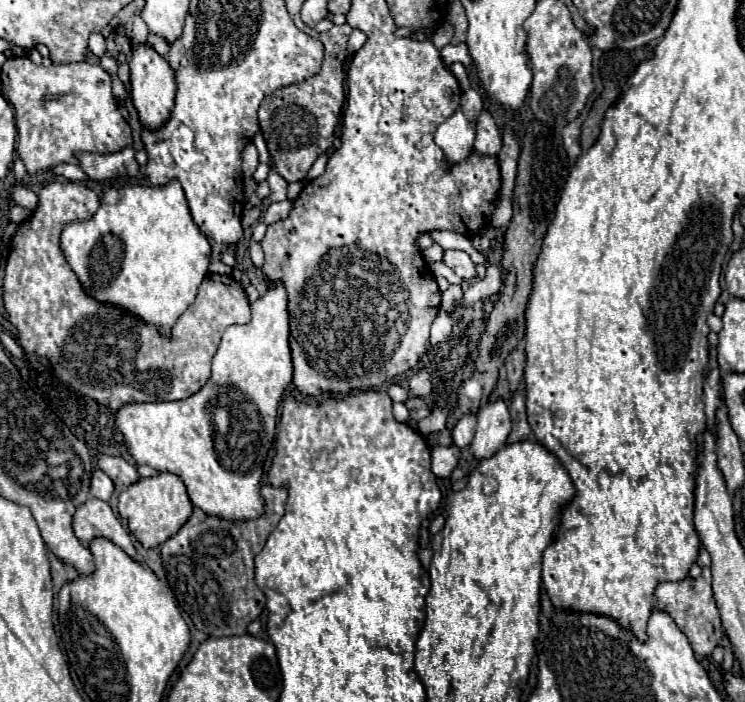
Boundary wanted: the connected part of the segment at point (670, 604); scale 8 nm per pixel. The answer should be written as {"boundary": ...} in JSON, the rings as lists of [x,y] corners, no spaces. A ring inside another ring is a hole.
{"boundary":[[[702,568],[702,574],[696,578],[696,582],[660,582],[654,592],[658,600],[658,608],[666,610],[678,624],[678,628],[688,636],[692,648],[696,654],[710,656],[714,646],[722,642],[720,636],[720,614],[712,592],[712,576],[710,568]]]}

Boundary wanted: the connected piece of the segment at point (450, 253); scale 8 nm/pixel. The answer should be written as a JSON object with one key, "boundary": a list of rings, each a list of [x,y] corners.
{"boundary":[[[444,250],[444,258],[442,260],[462,280],[472,280],[476,276],[476,266],[474,266],[474,262],[470,260],[470,256],[466,252],[460,252],[460,250]]]}

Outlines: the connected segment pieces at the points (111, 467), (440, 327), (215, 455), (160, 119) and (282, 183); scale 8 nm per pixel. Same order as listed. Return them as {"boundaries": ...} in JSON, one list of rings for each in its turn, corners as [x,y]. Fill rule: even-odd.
{"boundaries":[[[[98,456],[98,460],[96,460],[96,466],[100,468],[100,470],[104,470],[104,474],[108,474],[112,480],[114,480],[114,484],[122,484],[122,486],[128,486],[128,484],[132,484],[132,482],[136,482],[138,480],[138,474],[136,474],[136,468],[130,464],[130,462],[126,462],[124,458],[116,458],[116,456]]],[[[440,310],[440,314],[436,316],[436,320],[432,324],[432,330],[430,330],[430,350],[436,348],[440,342],[446,342],[456,324],[458,324],[458,320],[454,316],[450,316],[448,312]]],[[[276,286],[276,288],[268,288],[266,296],[258,298],[254,304],[252,304],[252,320],[248,324],[242,324],[242,326],[230,326],[224,330],[224,336],[222,336],[222,342],[218,346],[218,352],[212,360],[212,376],[210,380],[204,384],[204,388],[200,392],[196,392],[194,396],[190,398],[184,398],[184,400],[176,400],[176,402],[154,402],[154,404],[128,404],[124,408],[118,410],[118,416],[116,416],[116,428],[124,434],[124,440],[128,442],[130,446],[130,456],[134,458],[134,462],[138,464],[148,464],[160,472],[172,472],[176,476],[182,478],[182,482],[186,484],[188,488],[188,496],[192,500],[192,504],[200,510],[204,510],[206,514],[216,514],[220,518],[228,518],[228,520],[244,520],[244,518],[258,518],[260,514],[264,514],[264,498],[260,498],[260,482],[262,482],[262,476],[264,476],[264,468],[266,468],[266,460],[268,460],[268,452],[274,444],[274,434],[276,434],[276,418],[278,418],[278,404],[284,396],[284,390],[288,388],[288,384],[292,382],[292,360],[290,360],[290,346],[288,346],[288,312],[286,312],[286,292],[282,286]],[[212,398],[228,398],[228,412],[230,412],[230,418],[228,418],[228,424],[220,430],[216,426],[216,416],[214,416],[214,408],[210,404]]],[[[148,44],[136,46],[132,50],[132,60],[130,60],[130,94],[134,108],[138,110],[140,122],[146,130],[158,130],[168,122],[168,114],[172,112],[174,106],[174,96],[176,96],[176,80],[172,74],[172,68],[164,58],[160,58]]],[[[272,164],[272,168],[270,168],[270,174],[268,174],[268,184],[270,184],[270,190],[272,190],[272,194],[270,194],[270,198],[272,198],[272,202],[278,202],[278,200],[284,200],[286,198],[286,188],[288,188],[288,182],[276,172],[276,168],[274,168],[274,164]]]]}

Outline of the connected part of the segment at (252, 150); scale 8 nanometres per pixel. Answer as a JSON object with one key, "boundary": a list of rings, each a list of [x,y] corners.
{"boundary":[[[250,142],[242,152],[242,174],[244,174],[244,178],[252,178],[256,172],[256,166],[258,166],[258,150]]]}

